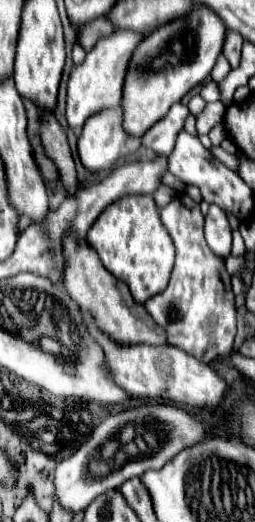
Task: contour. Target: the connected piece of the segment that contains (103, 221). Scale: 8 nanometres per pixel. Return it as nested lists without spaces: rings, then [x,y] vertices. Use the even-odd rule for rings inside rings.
[[[127,195],[105,207],[89,229],[87,241],[97,249],[105,269],[129,285],[135,301],[145,303],[165,289],[175,265],[175,245],[151,195]]]

